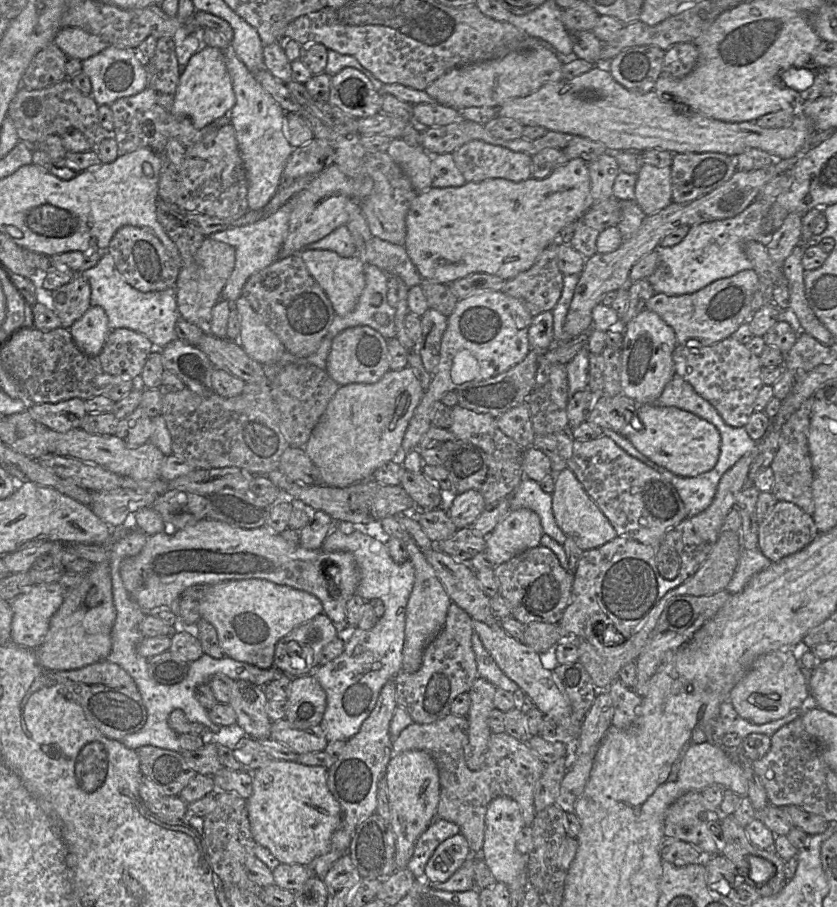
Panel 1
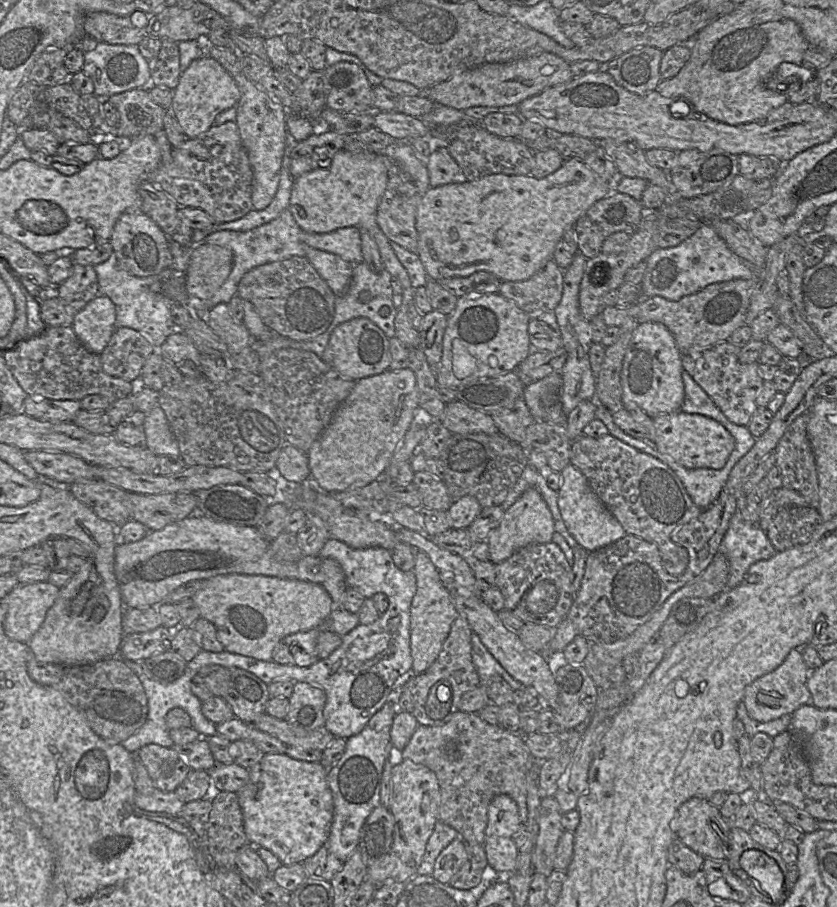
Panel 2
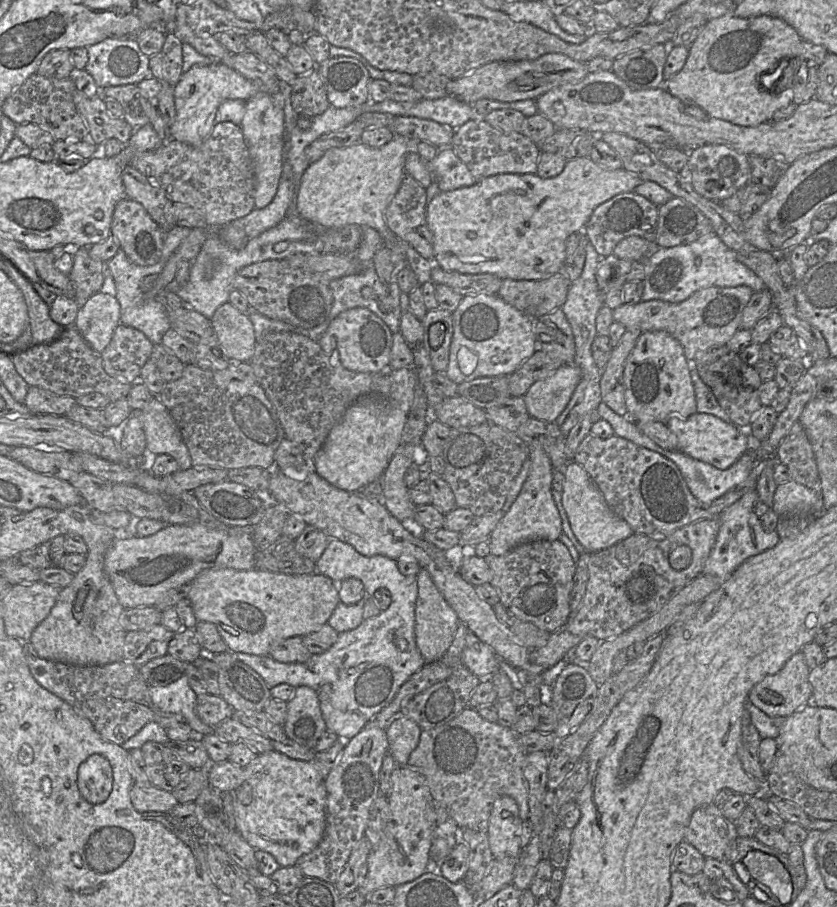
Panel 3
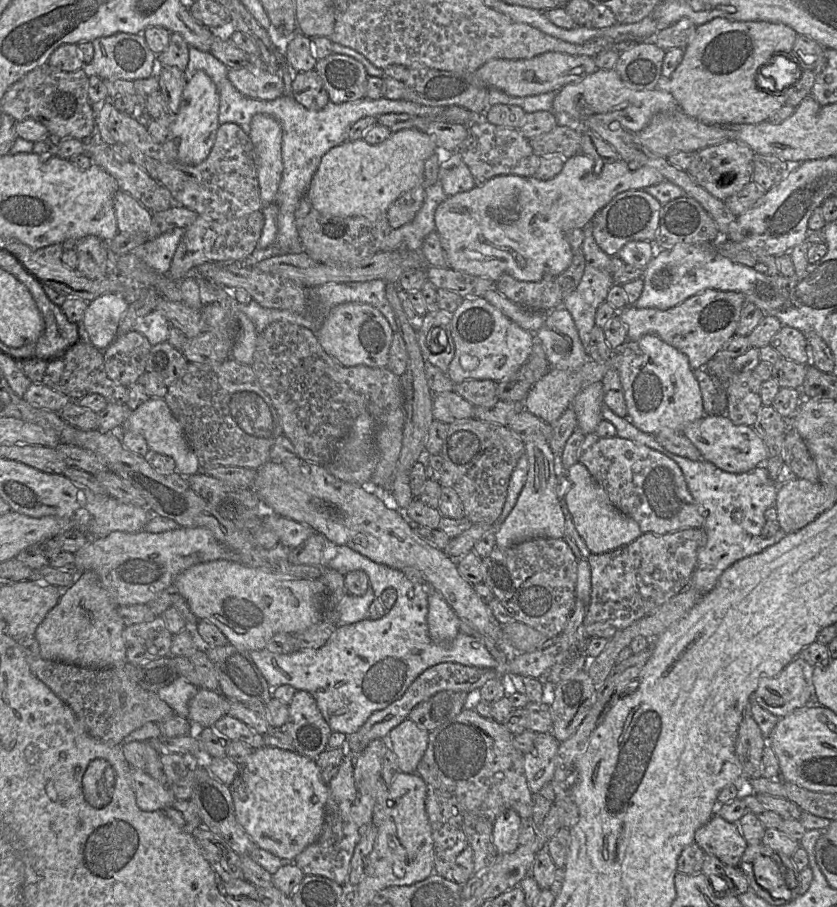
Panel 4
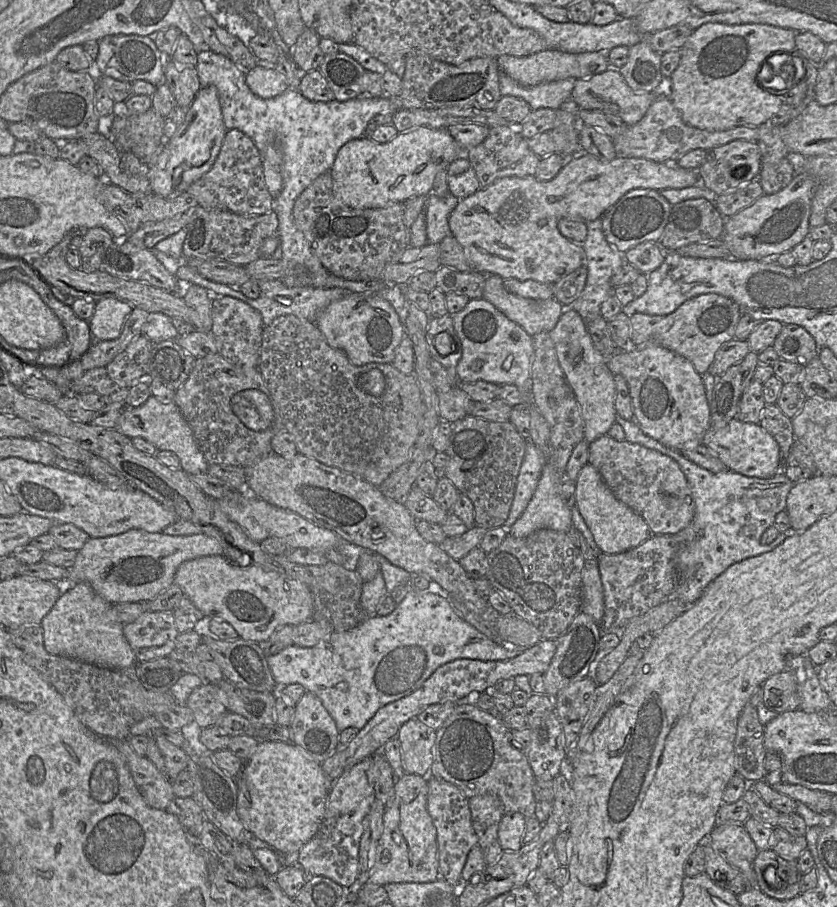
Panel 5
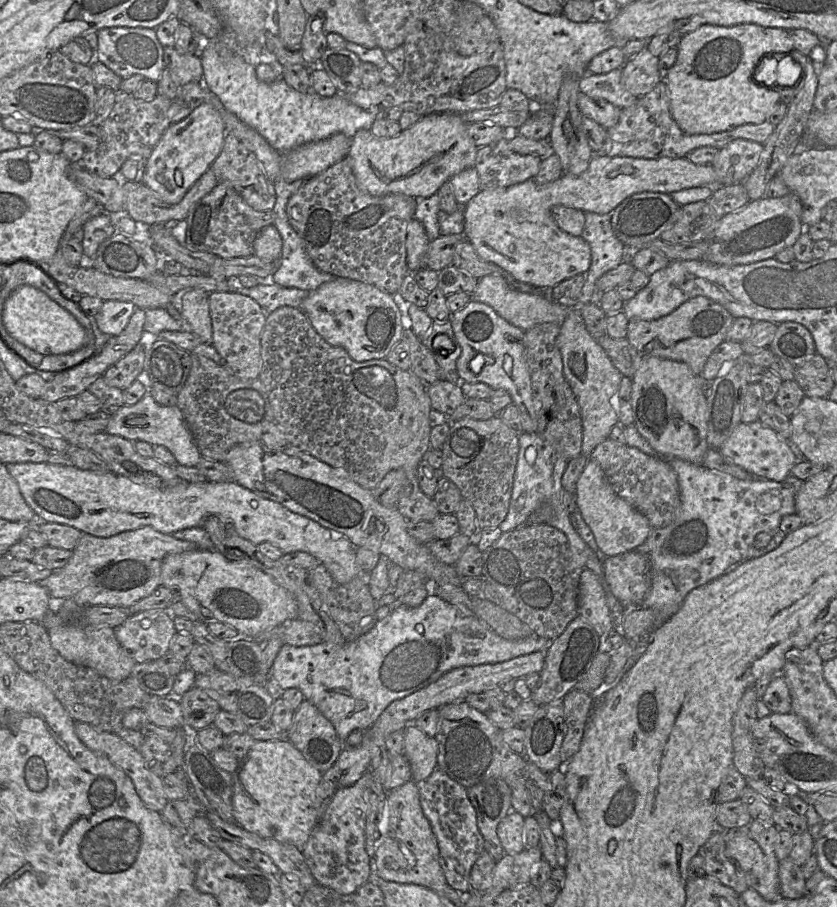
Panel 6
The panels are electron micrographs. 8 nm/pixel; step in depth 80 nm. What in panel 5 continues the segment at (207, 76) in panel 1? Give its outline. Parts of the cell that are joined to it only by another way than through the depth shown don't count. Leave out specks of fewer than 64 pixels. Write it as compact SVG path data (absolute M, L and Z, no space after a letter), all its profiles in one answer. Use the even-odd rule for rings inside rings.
M256 66L245 72L246 84L255 95L263 99L273 98L288 88L284 75L273 68ZM206 86L199 89L182 124L168 139L164 139L164 146L158 147L151 156L150 164L147 165L147 177L150 181L152 192L163 198L172 198L187 191L189 186L200 179L213 165L227 129L223 122L217 89L214 86Z

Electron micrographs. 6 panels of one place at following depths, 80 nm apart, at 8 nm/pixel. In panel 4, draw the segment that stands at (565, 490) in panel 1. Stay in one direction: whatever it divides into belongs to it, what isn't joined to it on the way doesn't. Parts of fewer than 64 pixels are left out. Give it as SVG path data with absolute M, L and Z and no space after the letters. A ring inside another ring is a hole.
M580 462L573 464L566 476L571 482L571 487L565 495L565 502L575 528L592 554L615 550L642 535L639 524L613 505L606 490L594 479L585 465Z

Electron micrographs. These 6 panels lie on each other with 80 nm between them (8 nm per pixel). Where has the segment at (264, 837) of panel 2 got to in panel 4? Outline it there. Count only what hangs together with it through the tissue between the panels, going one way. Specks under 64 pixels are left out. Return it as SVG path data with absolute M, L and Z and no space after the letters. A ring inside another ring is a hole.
M271 746L254 749L243 763L238 763L238 773L230 785L235 816L255 846L277 856L284 862L293 862L306 847L314 843L324 824L328 786L315 763L296 751Z

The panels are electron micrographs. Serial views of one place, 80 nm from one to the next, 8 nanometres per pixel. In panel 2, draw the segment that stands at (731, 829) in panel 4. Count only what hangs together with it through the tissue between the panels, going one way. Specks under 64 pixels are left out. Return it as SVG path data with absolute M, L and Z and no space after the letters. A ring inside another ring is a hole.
M693 797L684 802L677 810L670 822L671 829L676 837L690 849L700 854L705 859L726 859L728 848L728 833L732 826L731 821L725 819L719 808L708 800Z

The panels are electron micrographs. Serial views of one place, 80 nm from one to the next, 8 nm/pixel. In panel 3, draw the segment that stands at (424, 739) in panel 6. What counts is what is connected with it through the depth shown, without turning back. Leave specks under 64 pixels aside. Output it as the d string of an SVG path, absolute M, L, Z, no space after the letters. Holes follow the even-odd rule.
M405 715L397 716L386 729L389 742L389 752L398 766L406 766L410 754L419 743L422 729L411 718Z

